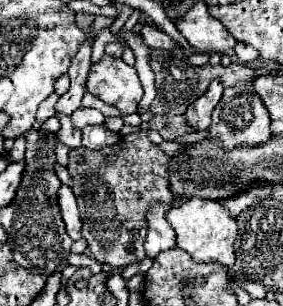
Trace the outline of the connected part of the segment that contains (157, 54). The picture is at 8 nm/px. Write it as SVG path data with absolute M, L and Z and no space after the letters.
M176 47L174 53L172 51L162 51L162 49L150 49L150 67L154 71L154 83L156 83L156 99L150 105L150 111L154 115L184 115L188 105L192 105L210 85L212 79L220 79L224 87L232 87L238 81L252 81L254 71L246 65L240 63L232 63L228 67L224 65L202 65L202 67L194 67L190 65L188 57L184 55L184 49Z

